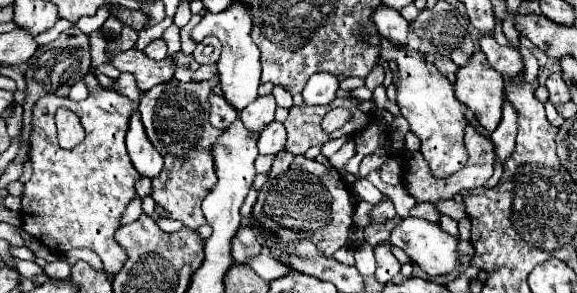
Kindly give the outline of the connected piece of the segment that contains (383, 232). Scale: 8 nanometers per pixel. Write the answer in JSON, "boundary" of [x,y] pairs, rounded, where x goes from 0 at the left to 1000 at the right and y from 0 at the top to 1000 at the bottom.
{"boundary":[[[690,734],[678,754],[662,765],[643,765],[631,778],[631,819],[646,843],[662,833],[674,816],[678,782],[685,782],[685,768],[692,768],[698,754],[698,741]]]}

